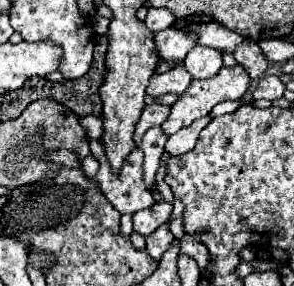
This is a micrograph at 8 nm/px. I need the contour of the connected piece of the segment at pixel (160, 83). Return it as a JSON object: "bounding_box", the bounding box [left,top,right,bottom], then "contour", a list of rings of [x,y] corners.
{"bounding_box":[148,65,192,97],"contour":[[[178,65],[166,73],[156,73],[152,79],[150,79],[150,85],[148,85],[148,95],[150,97],[160,97],[160,95],[166,95],[166,93],[176,93],[176,95],[182,95],[186,91],[186,87],[190,85],[192,81],[192,75],[186,71],[184,65]]]}

